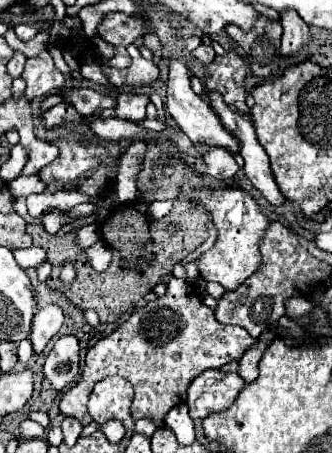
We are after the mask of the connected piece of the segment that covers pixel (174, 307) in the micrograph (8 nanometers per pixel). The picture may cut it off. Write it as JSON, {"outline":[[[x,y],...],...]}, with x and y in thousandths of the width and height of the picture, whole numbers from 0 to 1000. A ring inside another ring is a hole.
{"outline":[[[515,611],[491,656],[407,682],[370,717],[262,775],[244,837],[208,863],[196,863],[178,907],[196,921],[244,929],[244,938],[274,934],[262,881],[286,845],[322,828],[364,828],[407,854],[395,921],[443,921],[467,929],[467,938],[485,938],[509,903],[557,885],[563,854],[599,823],[630,810],[660,815],[690,797],[732,788],[762,757],[768,748],[732,722],[660,713],[648,687],[611,669],[611,656],[587,629]]]}

